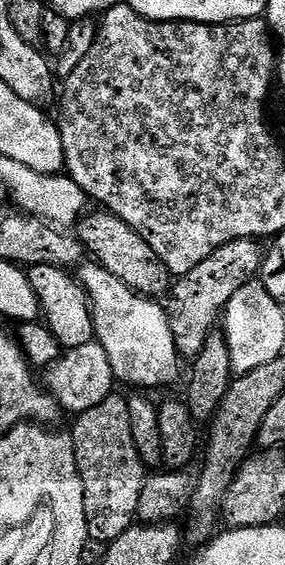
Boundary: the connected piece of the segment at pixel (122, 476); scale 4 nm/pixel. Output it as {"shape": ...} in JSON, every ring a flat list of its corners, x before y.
{"shape":[[126,396,107,397,89,411,78,414,74,421,69,436,85,495,87,535,93,540,110,543,136,524,137,499,141,499,141,487,149,476,149,469,137,451,137,443,133,443]]}

